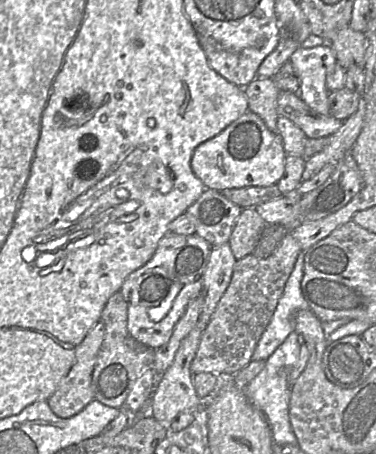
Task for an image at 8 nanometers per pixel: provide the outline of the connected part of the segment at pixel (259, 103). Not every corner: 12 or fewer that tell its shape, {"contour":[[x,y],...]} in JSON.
{"contour":[[258,76],[244,87],[248,110],[276,131],[280,89]]}

